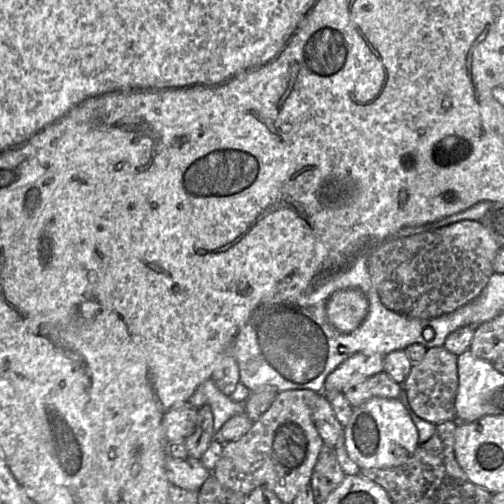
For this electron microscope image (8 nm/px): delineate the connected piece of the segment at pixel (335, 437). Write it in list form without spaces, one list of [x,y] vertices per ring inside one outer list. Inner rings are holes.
[[[321,393],[314,405],[312,418],[324,444],[335,449],[339,442],[344,442],[344,427],[337,420],[329,401]]]

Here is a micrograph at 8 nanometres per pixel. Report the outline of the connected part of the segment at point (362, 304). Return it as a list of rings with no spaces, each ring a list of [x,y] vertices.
[[[343,289],[331,295],[326,304],[329,322],[342,333],[355,331],[368,314],[369,302],[359,289]]]

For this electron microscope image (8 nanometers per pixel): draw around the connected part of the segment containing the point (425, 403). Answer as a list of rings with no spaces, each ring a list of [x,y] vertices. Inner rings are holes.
[[[442,347],[427,349],[423,359],[412,365],[402,384],[414,413],[435,425],[456,420],[455,397],[458,390],[457,356]]]

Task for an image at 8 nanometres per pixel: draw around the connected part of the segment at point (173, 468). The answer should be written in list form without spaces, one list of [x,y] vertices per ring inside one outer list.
[[[167,456],[165,462],[168,480],[173,486],[198,491],[213,471],[207,470],[200,460]]]

